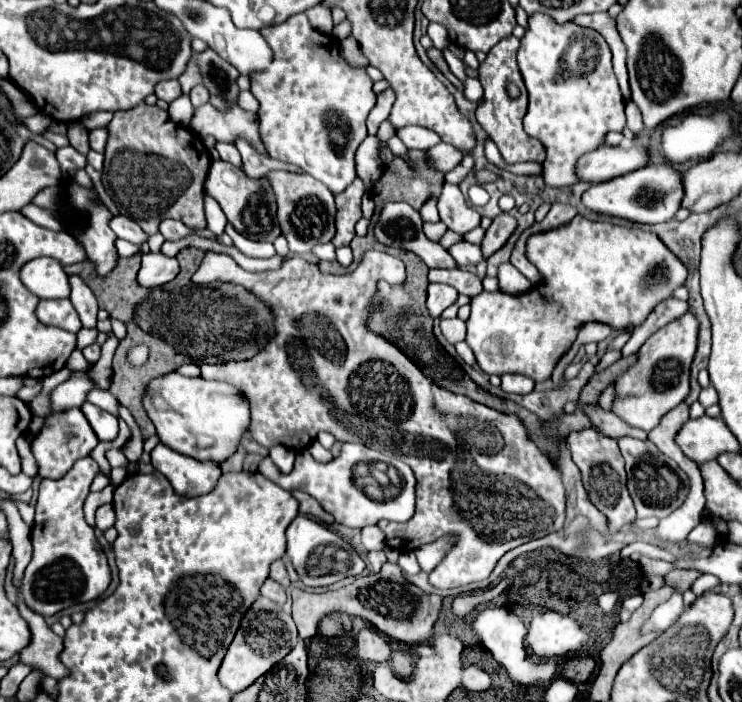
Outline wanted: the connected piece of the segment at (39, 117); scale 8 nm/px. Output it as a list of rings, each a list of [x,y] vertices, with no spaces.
[[[42,112],[23,120],[23,123],[28,127],[28,129],[34,133],[45,132],[51,122],[52,118],[46,116],[46,114],[42,114]]]

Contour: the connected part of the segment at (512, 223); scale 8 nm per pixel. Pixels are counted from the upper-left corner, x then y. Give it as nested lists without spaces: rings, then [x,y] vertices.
[[[502,212],[500,216],[496,216],[492,220],[492,226],[486,230],[484,240],[482,240],[482,252],[484,252],[484,256],[488,258],[494,252],[498,252],[506,244],[506,240],[512,236],[512,232],[516,230],[516,226],[518,226],[518,220],[514,216],[506,214],[506,212]]]

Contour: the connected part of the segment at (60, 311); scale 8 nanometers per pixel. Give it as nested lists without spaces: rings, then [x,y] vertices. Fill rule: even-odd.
[[[40,300],[36,308],[36,316],[42,324],[56,326],[72,334],[76,334],[82,328],[70,300]]]

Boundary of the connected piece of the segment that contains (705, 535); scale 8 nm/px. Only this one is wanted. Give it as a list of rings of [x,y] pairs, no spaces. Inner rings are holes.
[[[700,524],[698,528],[694,528],[688,534],[688,542],[690,544],[700,544],[704,548],[714,548],[716,540],[718,540],[718,534],[716,534],[716,530],[710,524]]]

